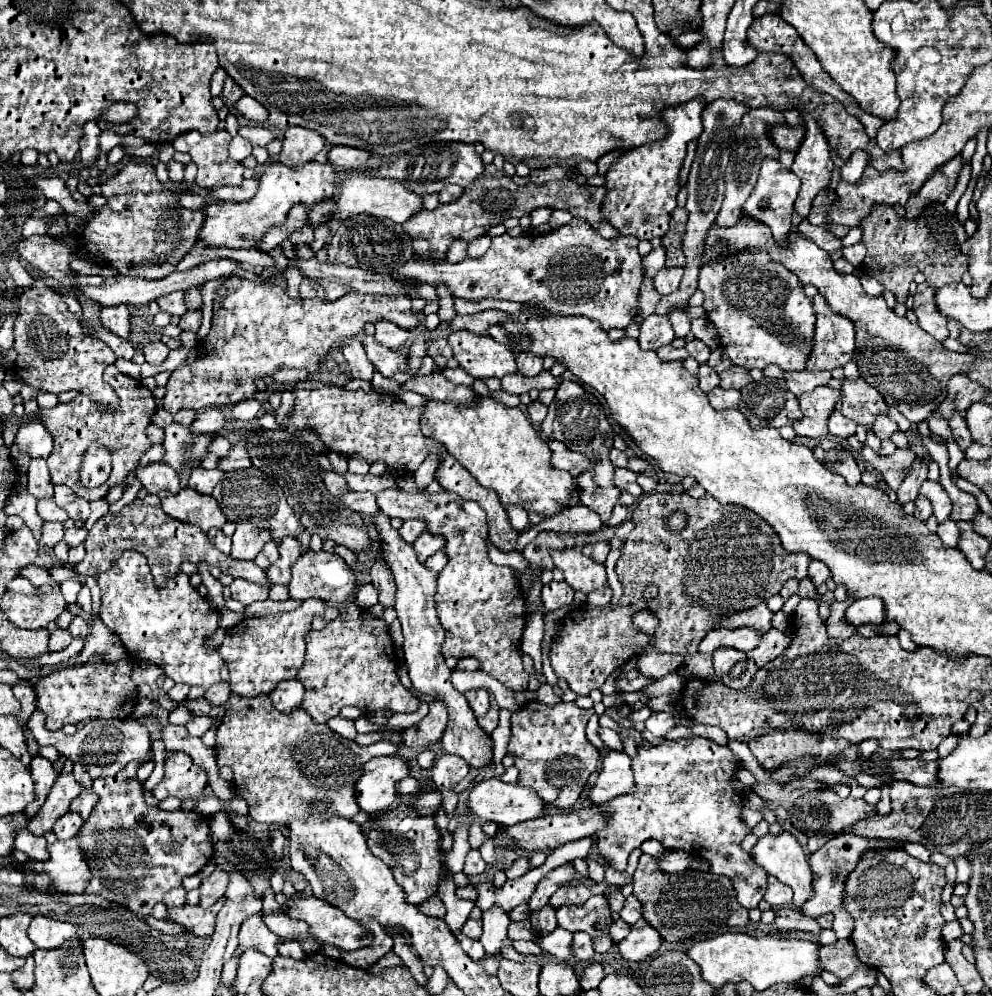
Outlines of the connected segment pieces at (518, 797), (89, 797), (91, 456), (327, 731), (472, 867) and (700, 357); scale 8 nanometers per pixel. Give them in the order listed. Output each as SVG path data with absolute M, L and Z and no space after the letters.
M486 779L474 785L474 791L468 795L468 813L480 821L496 821L498 825L516 825L534 817L544 815L544 803L530 787L506 785L500 779Z
M82 791L82 793L72 801L70 811L72 811L72 813L78 813L78 815L86 821L86 817L90 817L96 801L98 801L98 799L96 799L94 791Z
M90 445L82 463L82 483L98 487L110 475L110 453L102 445Z
M236 693L230 695L226 701L228 713L220 721L220 727L216 731L216 759L218 765L230 765L234 771L234 783L236 783L236 797L242 797L248 803L250 817L260 823L270 825L290 825L294 819L306 821L310 815L322 807L326 817L354 817L360 807L356 801L356 783L364 773L364 765L370 761L370 757L384 755L378 745L358 745L356 741L346 741L344 737L338 737L328 725L314 725L312 717L304 709L294 709L294 713L284 715L280 713L268 695L258 697L238 697Z
M470 849L470 853L466 855L466 863L464 863L464 873L470 877L470 875L478 875L486 871L486 861L480 857L478 849Z
M692 339L692 341L688 341L688 343L686 343L686 351L688 351L690 357L696 359L700 365L706 363L708 357L710 357L710 349L708 349L708 345L704 345L704 341L700 341L700 339Z

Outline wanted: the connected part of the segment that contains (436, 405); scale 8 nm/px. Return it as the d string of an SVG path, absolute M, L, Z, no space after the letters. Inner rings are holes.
M478 397L474 407L428 399L420 425L422 433L444 445L480 485L494 489L504 507L518 505L542 519L552 519L574 503L574 495L580 495L570 473L552 467L552 451L546 439L540 437L518 407L506 407L490 397Z

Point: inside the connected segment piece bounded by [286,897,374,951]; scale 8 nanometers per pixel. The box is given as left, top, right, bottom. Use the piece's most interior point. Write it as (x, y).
(329, 925)

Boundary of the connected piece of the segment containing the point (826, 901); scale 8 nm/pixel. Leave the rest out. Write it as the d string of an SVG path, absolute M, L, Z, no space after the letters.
M844 833L844 835L832 837L826 845L822 845L822 849L810 855L810 869L812 869L812 875L816 875L816 879L812 881L814 895L800 907L800 913L812 919L818 919L824 913L832 913L836 917L834 931L838 933L838 937L850 937L852 917L842 909L842 883L846 881L846 875L850 873L850 869L854 869L854 861L858 861L858 853L862 853L864 849L877 848L881 841L882 839L866 839L854 833Z

